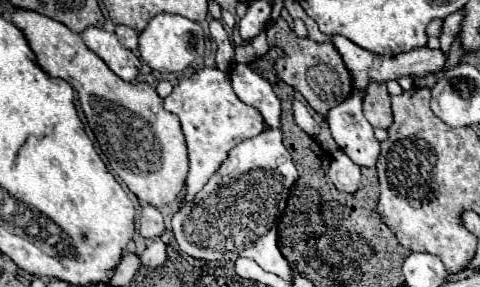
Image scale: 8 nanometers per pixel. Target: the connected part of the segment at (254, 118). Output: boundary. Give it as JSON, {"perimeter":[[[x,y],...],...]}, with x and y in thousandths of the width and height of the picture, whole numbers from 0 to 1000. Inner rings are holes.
{"perimeter":[[[435,230],[406,251],[398,272],[381,272],[344,341],[344,383],[373,411],[394,516],[390,683],[381,690],[381,704],[394,704],[431,641],[440,606],[452,599],[485,509],[544,467],[548,453],[548,411],[527,369],[506,362],[490,334],[477,265]]]}

